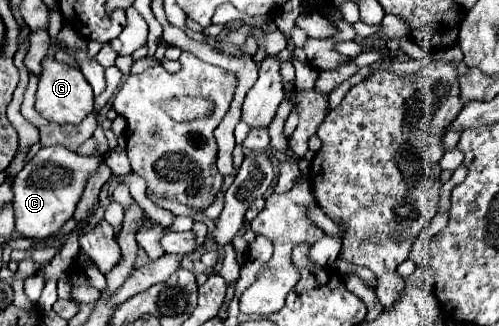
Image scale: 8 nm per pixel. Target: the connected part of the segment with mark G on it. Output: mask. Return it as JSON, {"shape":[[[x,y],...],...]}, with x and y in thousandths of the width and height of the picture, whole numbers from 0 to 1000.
{"shape":[[[92,175],[88,199],[84,199],[84,236],[76,248],[76,279],[72,279],[72,340],[104,377],[116,383],[156,383],[168,359],[176,359],[188,340],[188,291],[184,291],[184,267],[176,261],[176,248],[168,242],[168,230],[152,212],[140,206],[132,193],[120,193],[112,181]]]}

